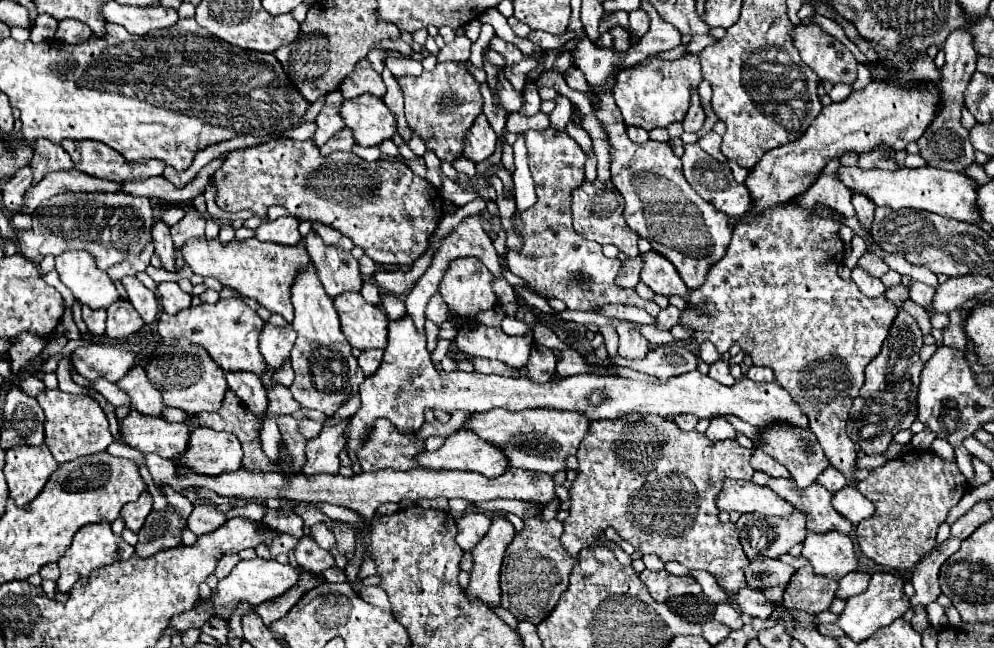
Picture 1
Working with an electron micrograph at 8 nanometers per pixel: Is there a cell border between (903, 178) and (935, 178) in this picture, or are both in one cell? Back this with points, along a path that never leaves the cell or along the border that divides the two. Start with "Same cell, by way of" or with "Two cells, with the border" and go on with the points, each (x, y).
Same cell, by way of (919, 185)

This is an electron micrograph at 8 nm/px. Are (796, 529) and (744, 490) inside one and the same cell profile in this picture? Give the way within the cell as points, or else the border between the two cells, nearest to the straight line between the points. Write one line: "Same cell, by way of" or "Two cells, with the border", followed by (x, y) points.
Two cells, with the border (740, 515), (753, 513), (762, 514), (765, 516), (789, 517), (791, 515), (791, 512), (795, 508)

